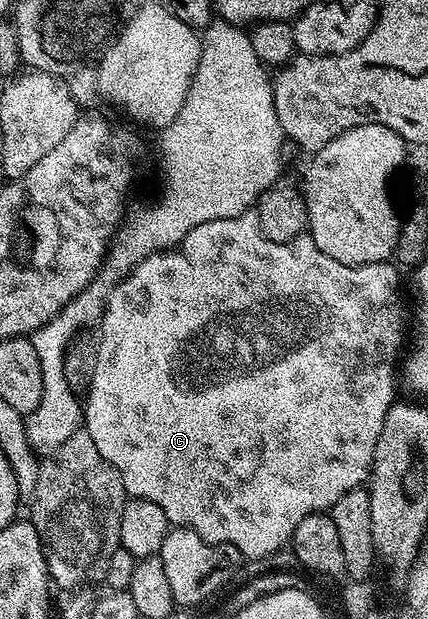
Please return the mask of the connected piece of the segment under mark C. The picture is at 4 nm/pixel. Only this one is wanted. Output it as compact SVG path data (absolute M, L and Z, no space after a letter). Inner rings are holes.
M254 208L248 209L240 216L228 220L208 220L208 224L200 224L196 228L192 228L192 232L188 232L188 236L184 236L182 243L174 247L174 249L163 250L160 254L148 256L139 266L135 266L106 297L106 309L103 310L100 319L100 334L108 334L110 344L114 344L110 348L116 350L116 358L120 356L122 362L124 362L124 350L126 350L128 372L152 374L154 376L154 380L152 380L154 382L154 406L152 406L154 412L152 412L152 422L150 422L152 444L154 444L150 450L154 450L154 452L152 454L106 454L104 456L104 460L120 476L127 495L130 498L152 500L152 504L157 504L164 511L164 516L168 516L171 527L195 530L204 541L212 544L228 544L241 552L243 559L250 560L250 558L266 558L269 554L276 553L285 542L287 545L293 539L296 524L300 524L300 520L304 520L304 516L329 511L330 507L336 504L336 500L340 500L340 496L344 496L344 492L359 489L370 477L370 465L372 464L373 452L376 449L376 442L380 437L381 429L384 428L384 420L388 416L388 410L396 401L394 378L396 382L396 363L399 361L398 349L402 346L402 298L398 295L398 273L400 273L399 267L390 260L377 262L376 264L364 264L363 266L340 264L340 260L332 260L332 256L324 256L324 252L320 252L320 248L316 248L316 244L310 239L309 233L293 238L290 242L268 240L262 235L258 212ZM190 362L194 365L194 386L181 386L174 379L174 374L188 369Z

